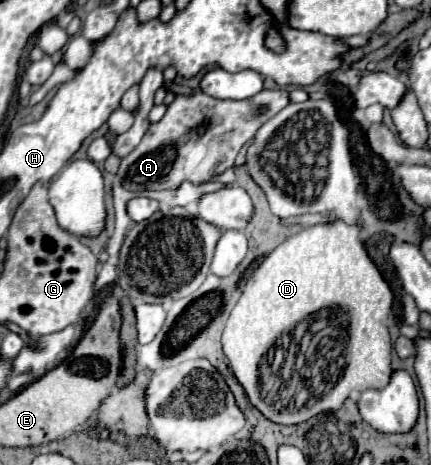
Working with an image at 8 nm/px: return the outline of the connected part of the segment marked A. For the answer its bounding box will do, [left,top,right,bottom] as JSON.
[117,89,289,193]

